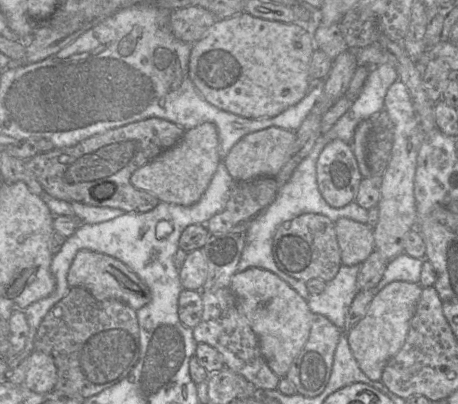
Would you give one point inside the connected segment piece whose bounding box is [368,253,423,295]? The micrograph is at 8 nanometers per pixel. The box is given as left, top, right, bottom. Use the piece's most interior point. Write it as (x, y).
(403, 267)

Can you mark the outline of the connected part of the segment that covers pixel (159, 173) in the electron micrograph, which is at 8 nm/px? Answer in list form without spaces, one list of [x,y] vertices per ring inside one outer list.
[[[205,122],[186,130],[176,145],[135,170],[130,181],[135,188],[150,192],[160,202],[189,206],[201,198],[219,161],[218,130],[213,123]]]

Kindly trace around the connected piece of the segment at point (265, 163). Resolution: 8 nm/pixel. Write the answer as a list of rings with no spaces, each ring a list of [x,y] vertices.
[[[276,126],[249,133],[231,148],[224,160],[225,166],[234,181],[275,177],[288,161],[295,141],[295,131]]]

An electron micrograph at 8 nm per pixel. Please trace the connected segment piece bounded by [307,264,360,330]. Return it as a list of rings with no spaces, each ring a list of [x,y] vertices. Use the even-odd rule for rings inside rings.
[[[341,264],[338,273],[325,283],[323,291],[309,296],[308,307],[313,314],[321,314],[343,330],[349,307],[358,293],[357,275],[360,265]]]

